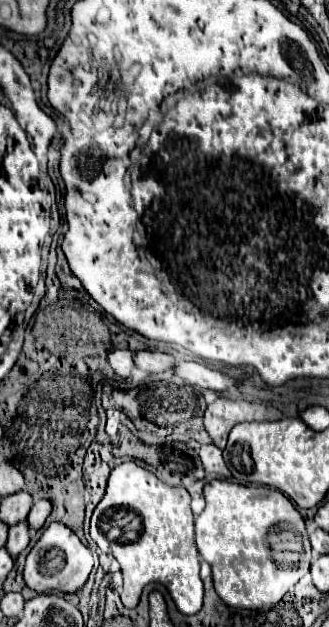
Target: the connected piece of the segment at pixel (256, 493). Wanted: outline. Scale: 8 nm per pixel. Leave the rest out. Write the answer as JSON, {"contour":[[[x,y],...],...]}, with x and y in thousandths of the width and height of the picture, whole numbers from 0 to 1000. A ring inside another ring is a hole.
{"contour":[[[644,766],[620,775],[626,810],[596,823],[596,871],[644,906],[657,947],[711,970],[778,973],[845,963],[936,912],[948,874],[924,826],[845,781]]]}

